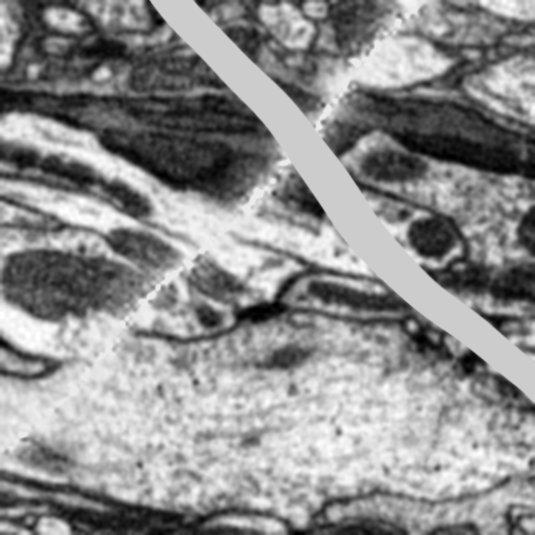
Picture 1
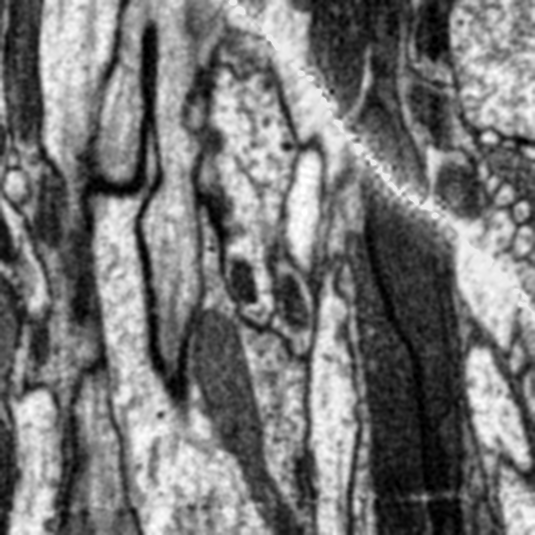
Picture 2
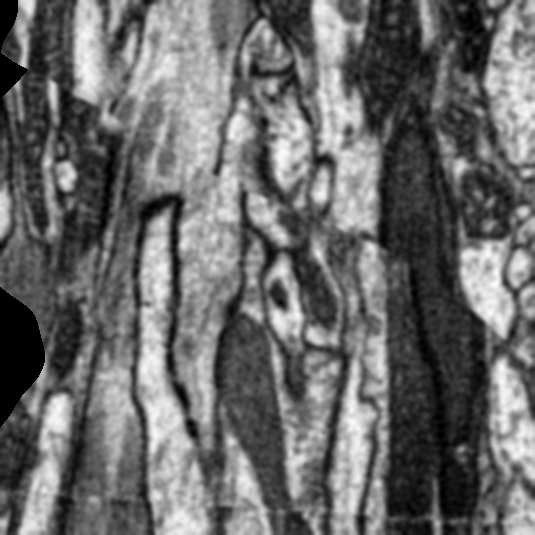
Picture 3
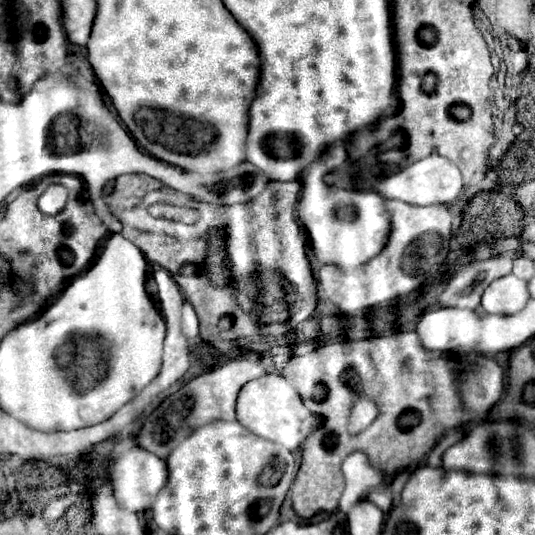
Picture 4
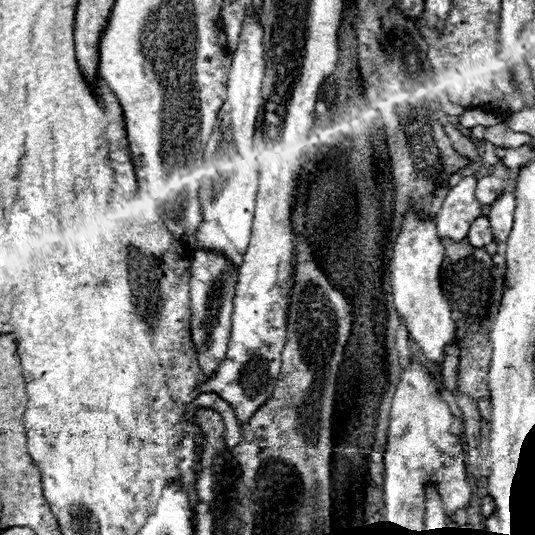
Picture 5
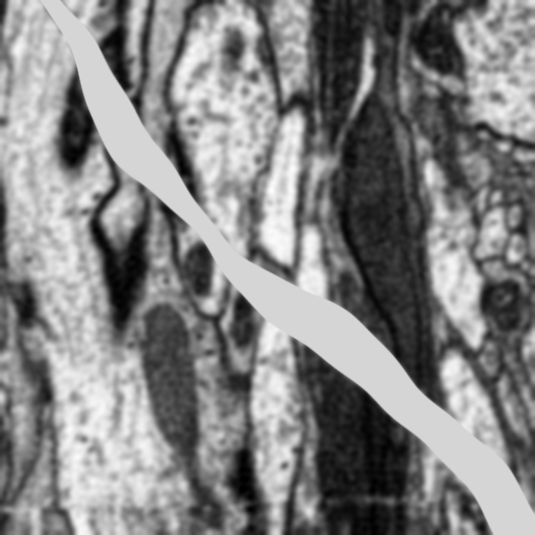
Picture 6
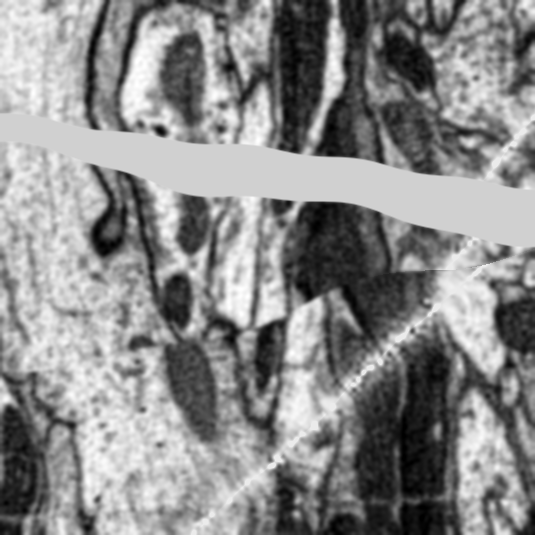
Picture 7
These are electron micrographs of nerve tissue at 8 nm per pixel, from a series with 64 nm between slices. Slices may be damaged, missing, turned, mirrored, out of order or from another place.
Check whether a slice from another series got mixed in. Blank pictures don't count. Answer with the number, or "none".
4

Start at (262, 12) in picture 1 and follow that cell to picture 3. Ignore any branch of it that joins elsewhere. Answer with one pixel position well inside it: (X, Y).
(519, 270)

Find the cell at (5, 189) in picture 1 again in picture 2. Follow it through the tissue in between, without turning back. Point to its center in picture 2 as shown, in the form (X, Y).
(303, 204)

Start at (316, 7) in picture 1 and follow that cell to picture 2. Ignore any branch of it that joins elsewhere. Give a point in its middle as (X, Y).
(525, 241)

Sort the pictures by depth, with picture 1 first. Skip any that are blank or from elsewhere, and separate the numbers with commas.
1, 5, 7, 6, 2, 3

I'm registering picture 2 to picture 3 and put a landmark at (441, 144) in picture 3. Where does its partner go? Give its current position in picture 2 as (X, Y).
(406, 122)

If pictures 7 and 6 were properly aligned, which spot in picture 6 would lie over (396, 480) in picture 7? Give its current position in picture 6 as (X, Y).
(362, 479)

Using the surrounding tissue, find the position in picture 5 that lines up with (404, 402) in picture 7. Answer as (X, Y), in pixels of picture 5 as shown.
(341, 356)

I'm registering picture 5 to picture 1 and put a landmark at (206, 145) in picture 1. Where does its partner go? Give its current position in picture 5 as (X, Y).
(355, 171)

